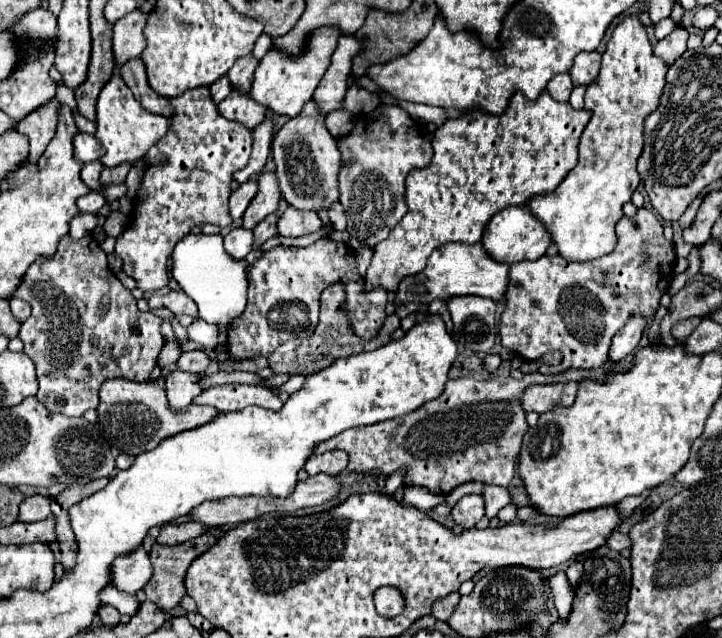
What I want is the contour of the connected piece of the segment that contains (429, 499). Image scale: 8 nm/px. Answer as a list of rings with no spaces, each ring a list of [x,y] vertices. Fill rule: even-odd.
[[[407,486],[404,489],[403,501],[418,510],[427,511],[445,502],[445,495],[434,494],[423,486]]]

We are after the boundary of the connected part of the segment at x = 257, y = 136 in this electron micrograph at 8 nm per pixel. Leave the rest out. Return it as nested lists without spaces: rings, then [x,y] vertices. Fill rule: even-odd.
[[[263,120],[263,124],[259,124],[259,128],[253,130],[253,152],[251,152],[251,158],[249,158],[249,162],[247,162],[247,166],[243,170],[237,170],[233,174],[233,178],[239,184],[251,180],[253,176],[257,176],[263,170],[265,160],[267,160],[269,150],[271,150],[271,136],[273,136],[273,122],[271,120]]]

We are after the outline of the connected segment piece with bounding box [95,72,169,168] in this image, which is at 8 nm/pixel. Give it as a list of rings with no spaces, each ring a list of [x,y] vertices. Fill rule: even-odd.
[[[115,72],[113,78],[105,84],[97,100],[97,132],[95,138],[105,146],[105,154],[101,164],[105,168],[115,168],[123,162],[137,162],[141,160],[151,146],[155,146],[169,130],[169,118],[147,112],[131,94],[123,78]]]

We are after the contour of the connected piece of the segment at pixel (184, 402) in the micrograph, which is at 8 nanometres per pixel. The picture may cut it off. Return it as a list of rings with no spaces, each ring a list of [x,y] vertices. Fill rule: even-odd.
[[[173,370],[165,378],[165,392],[171,408],[185,408],[195,396],[203,392],[201,378],[205,374],[191,374],[183,370]]]

